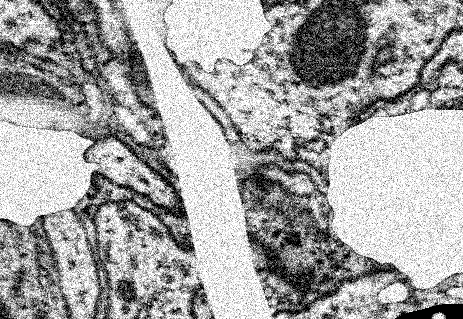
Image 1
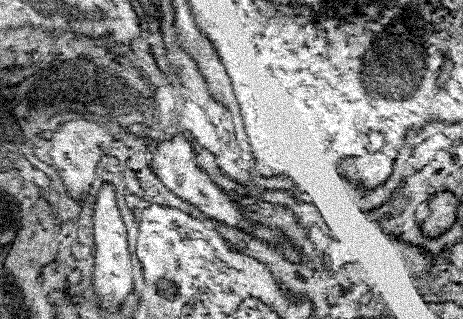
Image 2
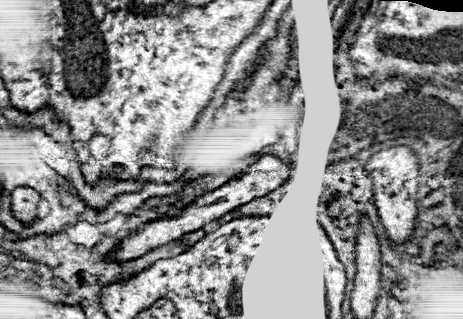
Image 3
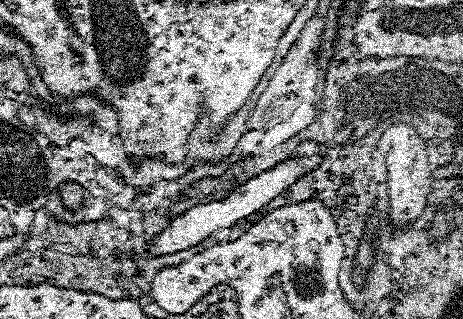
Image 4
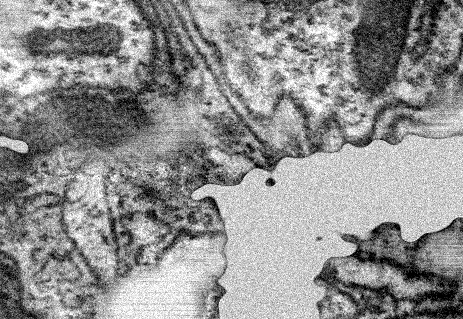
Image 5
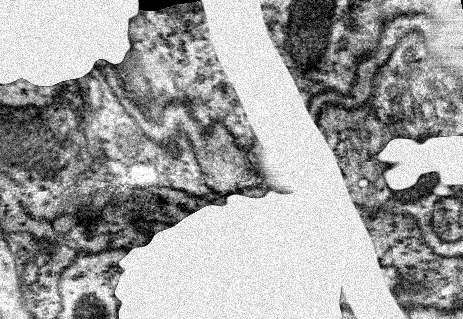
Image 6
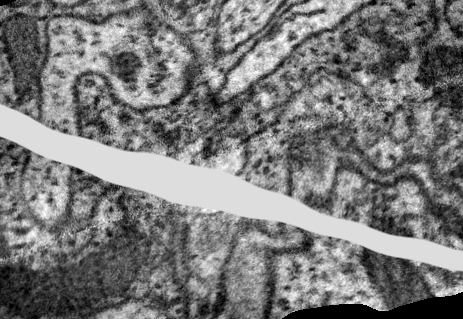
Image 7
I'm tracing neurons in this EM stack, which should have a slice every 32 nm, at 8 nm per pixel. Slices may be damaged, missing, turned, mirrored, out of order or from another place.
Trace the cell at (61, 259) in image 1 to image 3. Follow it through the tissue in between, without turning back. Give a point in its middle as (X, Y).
(367, 287)

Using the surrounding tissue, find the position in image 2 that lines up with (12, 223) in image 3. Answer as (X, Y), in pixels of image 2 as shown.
(448, 231)

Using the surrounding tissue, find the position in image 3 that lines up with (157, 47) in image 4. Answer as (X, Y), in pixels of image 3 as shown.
(112, 57)

